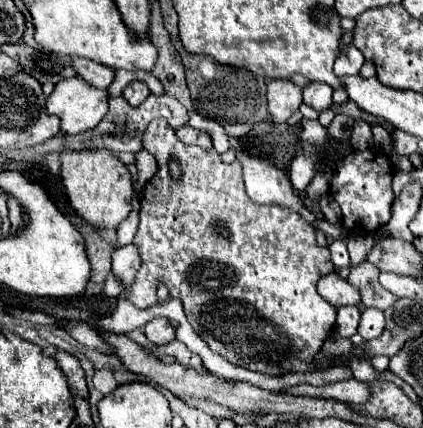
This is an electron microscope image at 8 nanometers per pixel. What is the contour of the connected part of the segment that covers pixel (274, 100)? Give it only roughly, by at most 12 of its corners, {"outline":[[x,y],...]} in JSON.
{"outline":[[291,80],[267,84],[267,110],[283,124],[301,106],[301,88]]}

